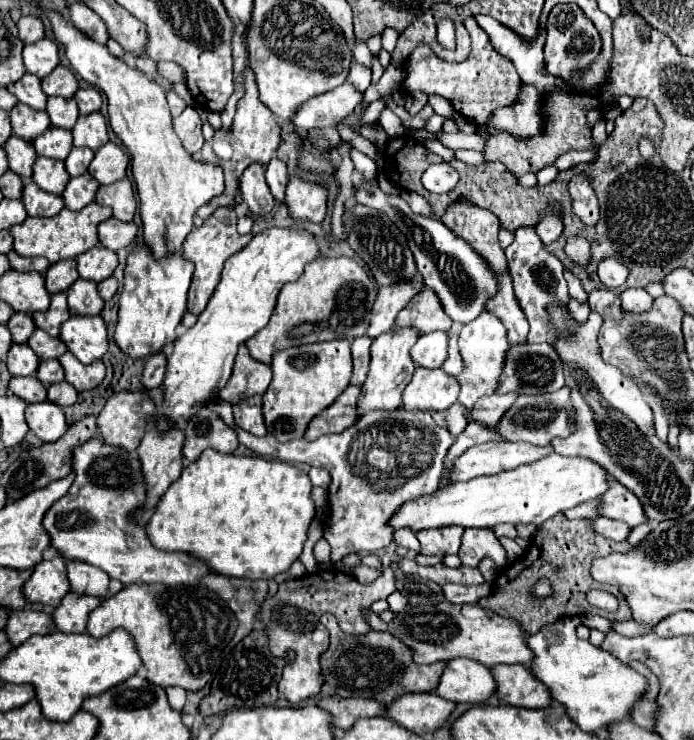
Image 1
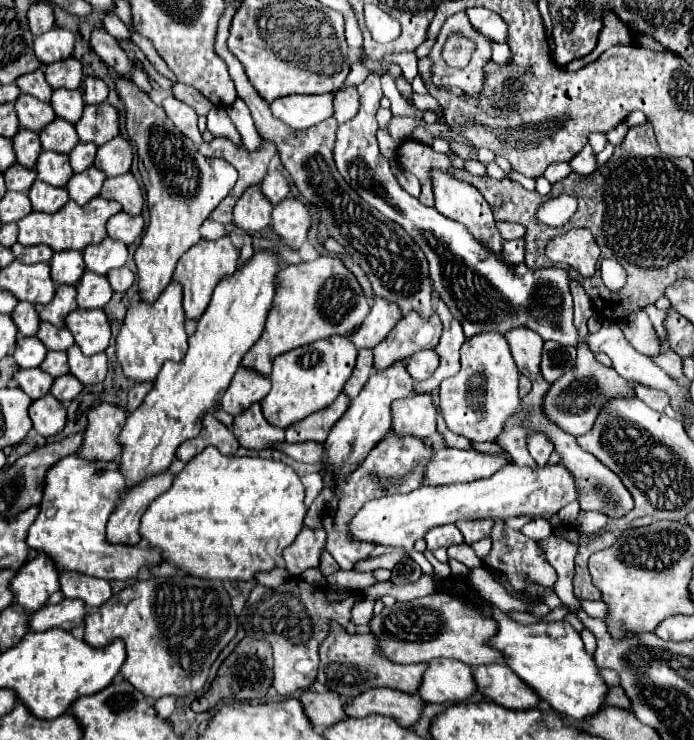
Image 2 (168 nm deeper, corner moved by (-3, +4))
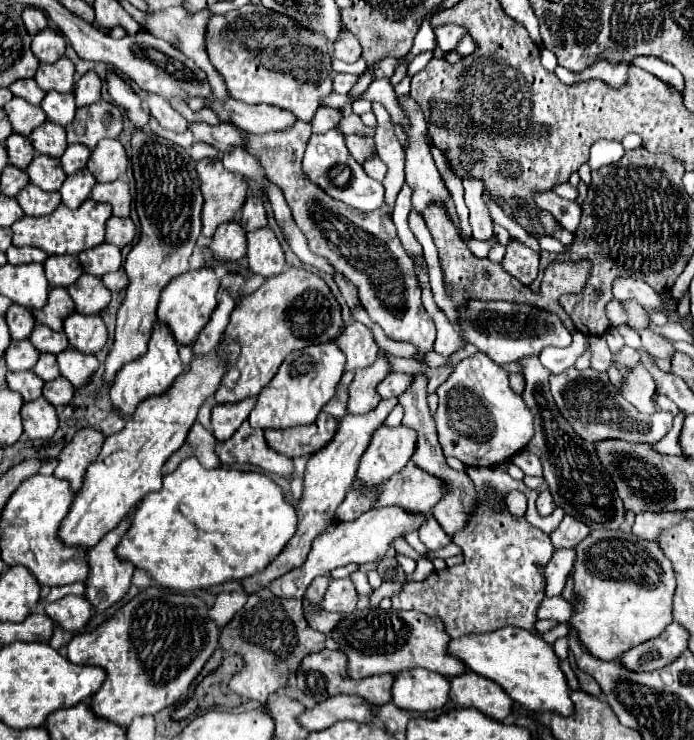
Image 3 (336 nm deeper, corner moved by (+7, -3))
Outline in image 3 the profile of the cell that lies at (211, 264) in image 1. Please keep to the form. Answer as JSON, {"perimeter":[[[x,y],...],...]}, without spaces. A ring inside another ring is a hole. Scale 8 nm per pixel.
{"perimeter":[[[200,267],[194,271],[186,271],[178,275],[178,279],[172,279],[160,295],[160,305],[158,305],[158,319],[166,323],[174,335],[174,339],[180,345],[194,343],[202,327],[208,323],[214,307],[216,307],[216,295],[220,289],[220,281],[214,273],[212,267]]]}

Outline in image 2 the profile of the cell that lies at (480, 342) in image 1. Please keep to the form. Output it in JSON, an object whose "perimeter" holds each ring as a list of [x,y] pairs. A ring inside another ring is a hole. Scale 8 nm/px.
{"perimeter":[[[482,332],[462,344],[460,362],[460,372],[440,384],[440,406],[446,426],[450,432],[460,434],[470,442],[496,442],[506,420],[522,408],[518,396],[520,372],[510,354],[508,342],[498,332]]]}

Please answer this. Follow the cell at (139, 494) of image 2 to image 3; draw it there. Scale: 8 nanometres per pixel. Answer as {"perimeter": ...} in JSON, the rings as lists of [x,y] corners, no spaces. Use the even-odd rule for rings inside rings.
{"perimeter":[[[128,515],[126,519],[122,519],[122,523],[118,527],[114,527],[112,531],[108,531],[100,541],[98,545],[90,547],[88,549],[88,565],[90,565],[90,575],[86,579],[86,585],[88,585],[88,591],[86,591],[86,599],[92,603],[94,611],[104,611],[108,609],[112,603],[120,601],[128,587],[130,587],[130,577],[132,577],[132,571],[134,567],[130,567],[130,563],[122,563],[122,559],[118,559],[116,555],[116,547],[122,539],[122,535],[126,535],[128,527],[130,527],[130,521],[132,521],[132,515]]]}

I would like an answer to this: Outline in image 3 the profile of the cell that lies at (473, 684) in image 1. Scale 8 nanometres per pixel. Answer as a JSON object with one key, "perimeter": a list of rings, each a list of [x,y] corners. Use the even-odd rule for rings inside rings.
{"perimeter":[[[410,669],[396,675],[392,703],[406,711],[442,709],[450,699],[450,679],[426,669]]]}

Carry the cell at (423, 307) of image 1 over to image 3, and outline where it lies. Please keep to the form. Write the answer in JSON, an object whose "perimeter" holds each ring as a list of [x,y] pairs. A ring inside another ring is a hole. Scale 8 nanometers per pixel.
{"perimeter":[[[380,351],[378,353],[378,359],[370,365],[370,367],[364,367],[362,371],[356,371],[354,375],[354,381],[350,383],[350,399],[348,399],[348,413],[366,413],[370,409],[374,409],[380,401],[380,395],[376,393],[376,385],[390,373],[390,363],[388,363],[388,353],[386,351]]]}

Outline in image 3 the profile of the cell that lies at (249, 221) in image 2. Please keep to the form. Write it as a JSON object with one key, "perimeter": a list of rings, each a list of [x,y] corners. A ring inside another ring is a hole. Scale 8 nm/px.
{"perimeter":[[[238,221],[222,223],[222,227],[216,229],[210,249],[216,257],[226,261],[238,261],[246,255],[246,231],[238,227]]]}

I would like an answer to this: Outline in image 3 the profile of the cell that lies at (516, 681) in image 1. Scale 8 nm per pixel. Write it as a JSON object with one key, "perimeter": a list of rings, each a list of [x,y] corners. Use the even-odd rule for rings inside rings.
{"perimeter":[[[468,671],[452,677],[450,685],[450,699],[458,707],[474,707],[496,721],[504,721],[512,713],[514,701],[498,687],[498,683],[490,683],[490,679],[482,679],[482,675]]]}

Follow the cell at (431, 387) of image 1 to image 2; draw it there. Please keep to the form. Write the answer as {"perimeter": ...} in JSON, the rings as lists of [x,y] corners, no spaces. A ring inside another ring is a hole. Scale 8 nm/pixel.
{"perimeter":[[[410,394],[392,404],[392,432],[398,436],[416,436],[420,440],[436,432],[436,408],[430,394]]]}

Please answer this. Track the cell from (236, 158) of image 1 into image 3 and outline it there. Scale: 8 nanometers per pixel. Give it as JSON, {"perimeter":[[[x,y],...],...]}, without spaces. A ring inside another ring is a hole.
{"perimeter":[[[202,159],[196,169],[202,181],[202,195],[206,199],[202,209],[202,235],[212,239],[220,223],[236,219],[242,203],[246,201],[248,181],[222,169],[220,159]]]}

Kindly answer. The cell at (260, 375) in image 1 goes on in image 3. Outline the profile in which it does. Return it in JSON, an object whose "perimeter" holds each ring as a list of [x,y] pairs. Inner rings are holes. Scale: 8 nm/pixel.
{"perimeter":[[[248,397],[238,403],[216,403],[212,407],[212,433],[218,441],[228,439],[254,409],[256,399]]]}

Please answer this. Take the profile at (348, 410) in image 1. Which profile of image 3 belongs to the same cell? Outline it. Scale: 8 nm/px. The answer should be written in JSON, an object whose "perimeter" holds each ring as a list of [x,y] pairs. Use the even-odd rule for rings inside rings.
{"perimeter":[[[322,411],[312,425],[300,425],[290,429],[270,429],[270,431],[264,431],[264,435],[270,447],[274,447],[274,451],[288,455],[292,459],[300,455],[312,455],[318,449],[322,449],[332,439],[336,427],[338,427],[338,419]]]}

